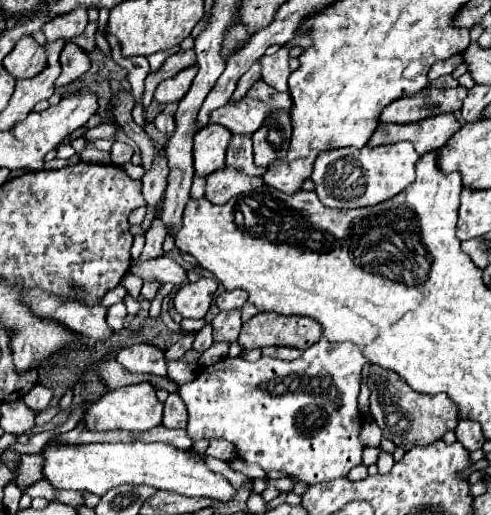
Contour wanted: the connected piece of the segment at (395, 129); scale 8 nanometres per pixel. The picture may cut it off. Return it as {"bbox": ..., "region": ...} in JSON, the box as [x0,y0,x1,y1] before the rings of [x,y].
{"bbox":[368,113,462,155],"region":[[[454,113],[438,115],[434,119],[424,119],[422,123],[410,123],[410,125],[392,125],[390,127],[378,127],[374,135],[370,137],[368,147],[378,145],[390,145],[398,141],[412,141],[416,151],[420,155],[428,151],[436,151],[446,145],[446,141],[460,129],[462,125],[454,117]]]}

